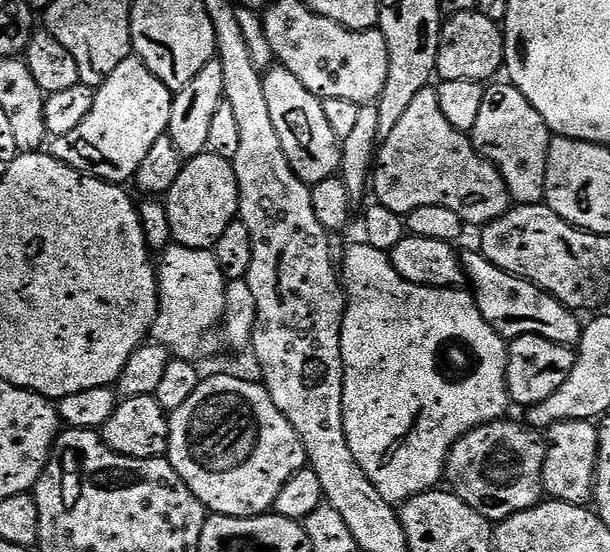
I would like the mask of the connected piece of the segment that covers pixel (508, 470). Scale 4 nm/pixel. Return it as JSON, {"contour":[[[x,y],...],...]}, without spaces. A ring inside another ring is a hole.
{"contour":[[[501,418],[470,430],[448,452],[446,484],[455,496],[462,498],[466,506],[478,510],[488,520],[499,522],[519,512],[525,512],[541,503],[544,496],[542,466],[544,465],[545,441],[537,429],[527,423],[515,424],[509,418]]]}

